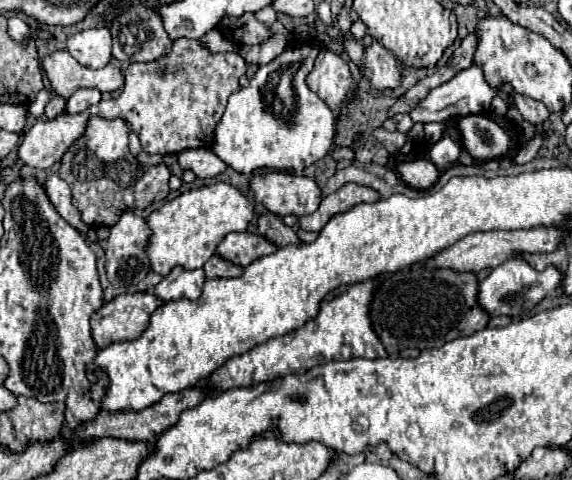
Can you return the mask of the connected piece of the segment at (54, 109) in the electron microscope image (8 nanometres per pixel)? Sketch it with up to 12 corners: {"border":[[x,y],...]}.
{"border":[[53,94],[45,116],[55,118],[63,112],[63,98]]}

